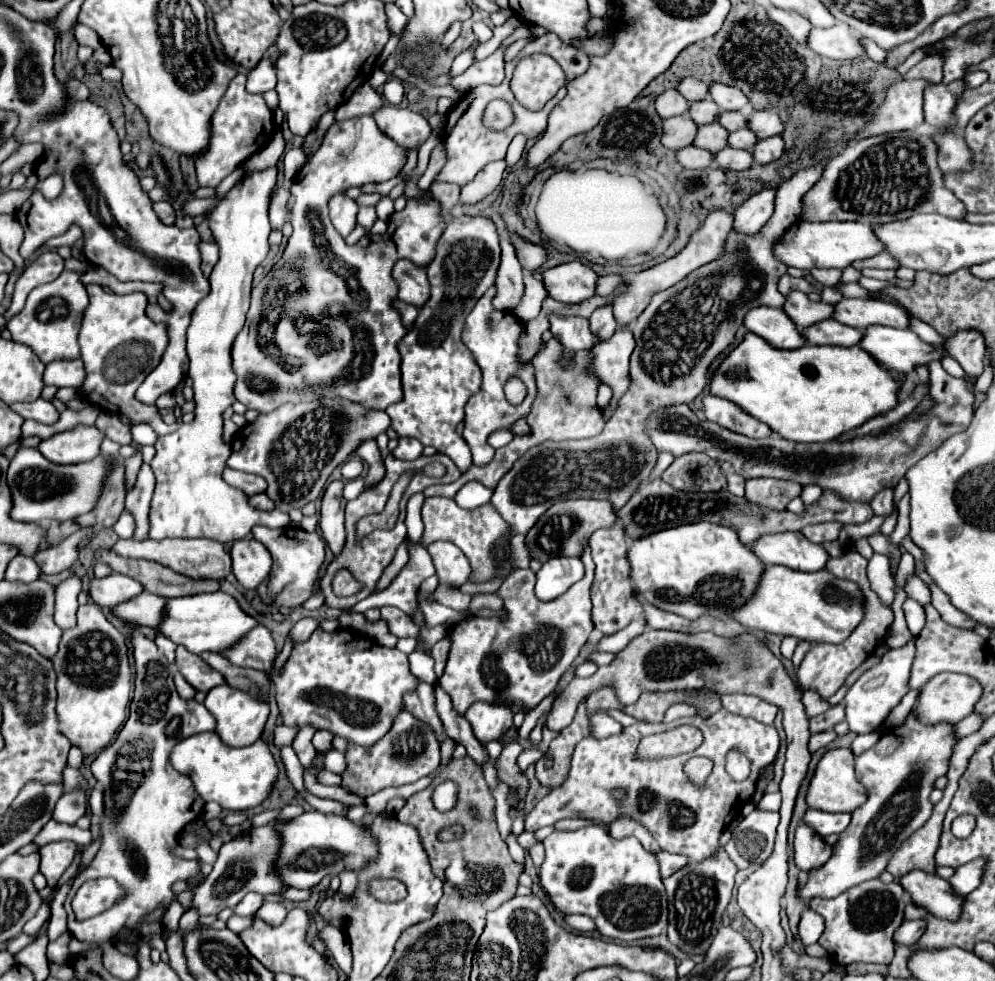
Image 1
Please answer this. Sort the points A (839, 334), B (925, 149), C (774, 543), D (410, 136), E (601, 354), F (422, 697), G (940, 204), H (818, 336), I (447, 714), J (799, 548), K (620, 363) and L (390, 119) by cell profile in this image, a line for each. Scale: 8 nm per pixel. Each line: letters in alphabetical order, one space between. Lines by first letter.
A H
B G
C J
D L
E K
F
I

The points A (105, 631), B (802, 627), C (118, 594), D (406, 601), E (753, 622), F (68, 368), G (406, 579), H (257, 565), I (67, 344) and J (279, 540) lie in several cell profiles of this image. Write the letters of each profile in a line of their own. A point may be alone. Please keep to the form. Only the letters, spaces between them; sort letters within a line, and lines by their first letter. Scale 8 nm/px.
A
B E
C
D G
F
H
I
J

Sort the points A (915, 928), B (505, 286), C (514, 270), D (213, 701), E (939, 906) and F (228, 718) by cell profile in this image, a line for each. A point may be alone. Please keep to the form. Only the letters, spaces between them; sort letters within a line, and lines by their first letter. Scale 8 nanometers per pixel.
A
B C
D F
E

